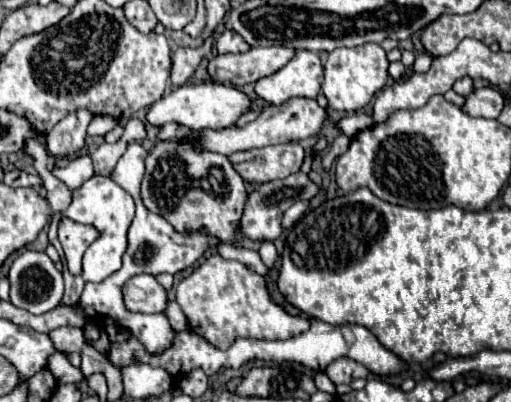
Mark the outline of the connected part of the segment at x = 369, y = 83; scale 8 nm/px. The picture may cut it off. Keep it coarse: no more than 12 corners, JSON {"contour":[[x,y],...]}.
{"contour":[[383,47],[331,51],[321,85],[335,111],[363,109],[387,85]]}

